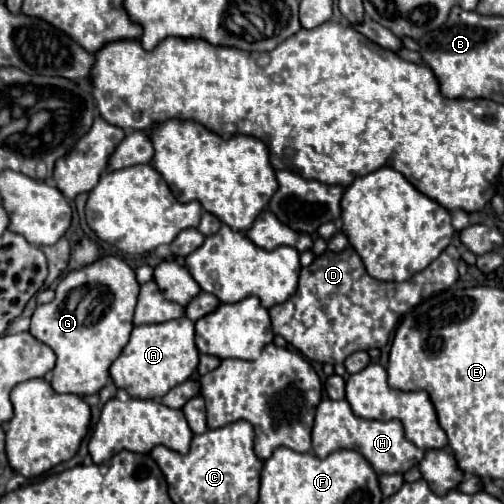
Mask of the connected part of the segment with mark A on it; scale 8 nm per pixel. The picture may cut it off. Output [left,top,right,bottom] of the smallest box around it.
[110,317,198,399]

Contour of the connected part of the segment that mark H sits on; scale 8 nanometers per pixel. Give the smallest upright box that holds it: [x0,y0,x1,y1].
[312,397,424,475]

